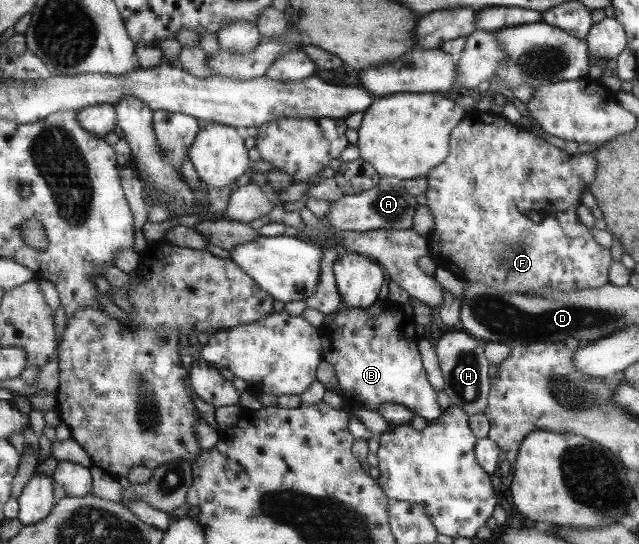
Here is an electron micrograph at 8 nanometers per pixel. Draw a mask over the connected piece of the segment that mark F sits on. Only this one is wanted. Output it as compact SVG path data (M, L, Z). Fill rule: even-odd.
M472 110L465 120L453 130L449 141L449 157L436 168L433 168L426 177L428 189L426 189L424 203L430 208L434 216L434 231L428 237L430 244L430 257L436 262L438 268L452 272L462 281L487 283L494 286L498 292L516 292L519 294L542 291L542 288L550 286L561 292L581 290L588 288L601 288L609 283L609 268L612 257L608 251L594 241L592 233L586 229L577 216L576 209L581 204L582 189L589 187L597 176L597 158L594 152L582 152L572 155L553 144L546 142L536 134L526 131L521 125L510 123L502 114L479 112Z

